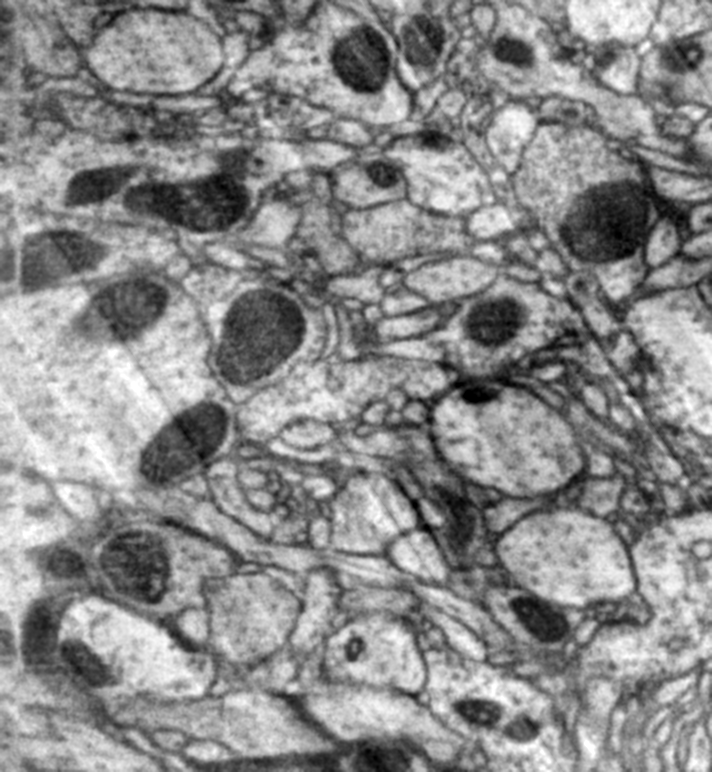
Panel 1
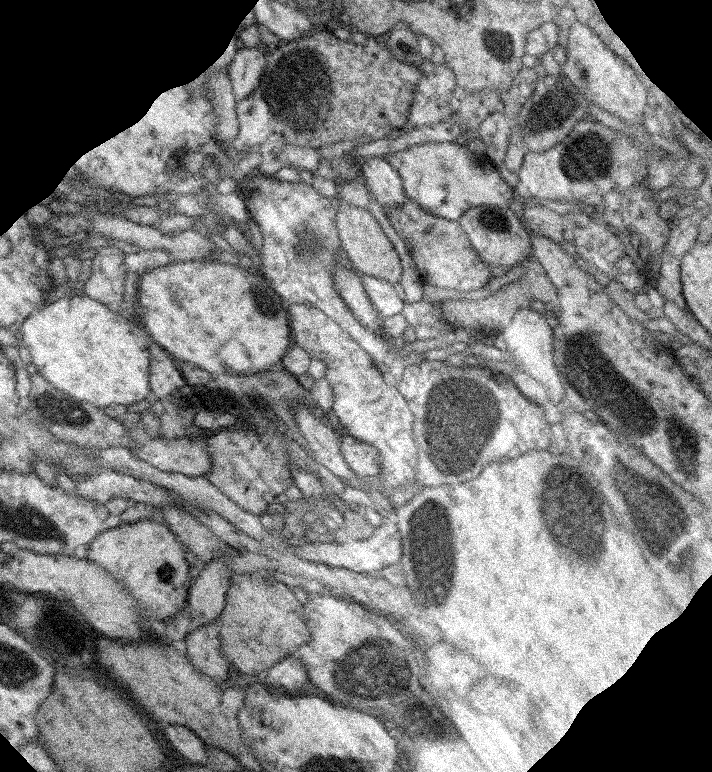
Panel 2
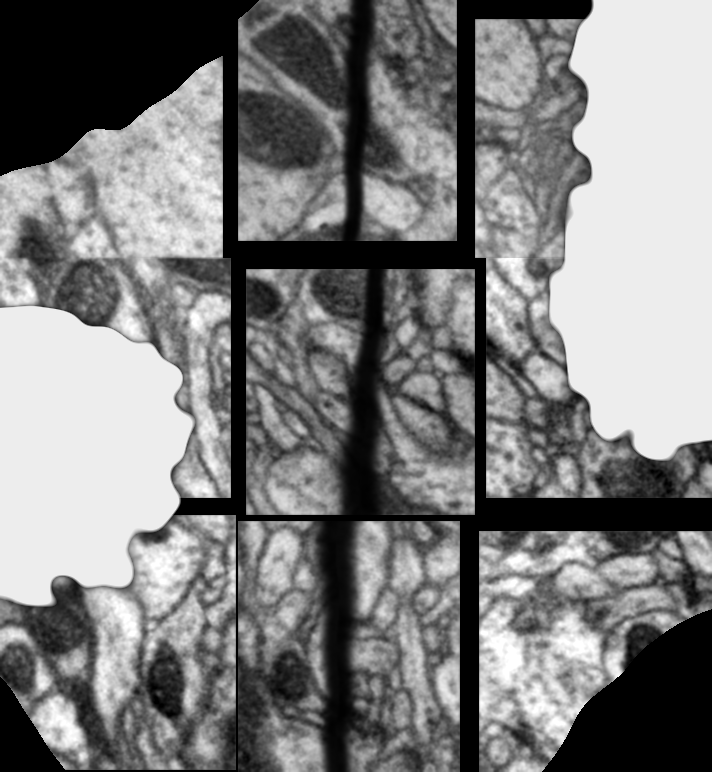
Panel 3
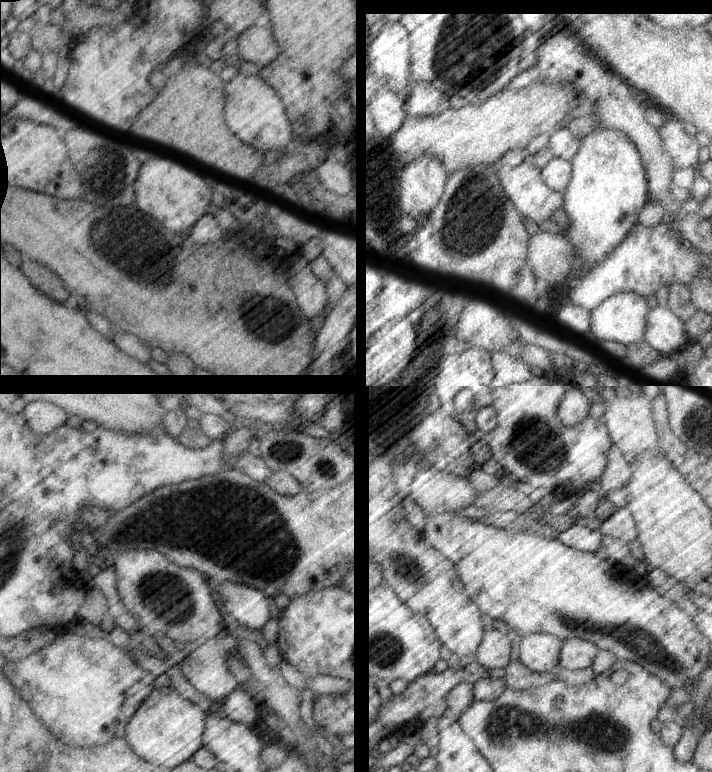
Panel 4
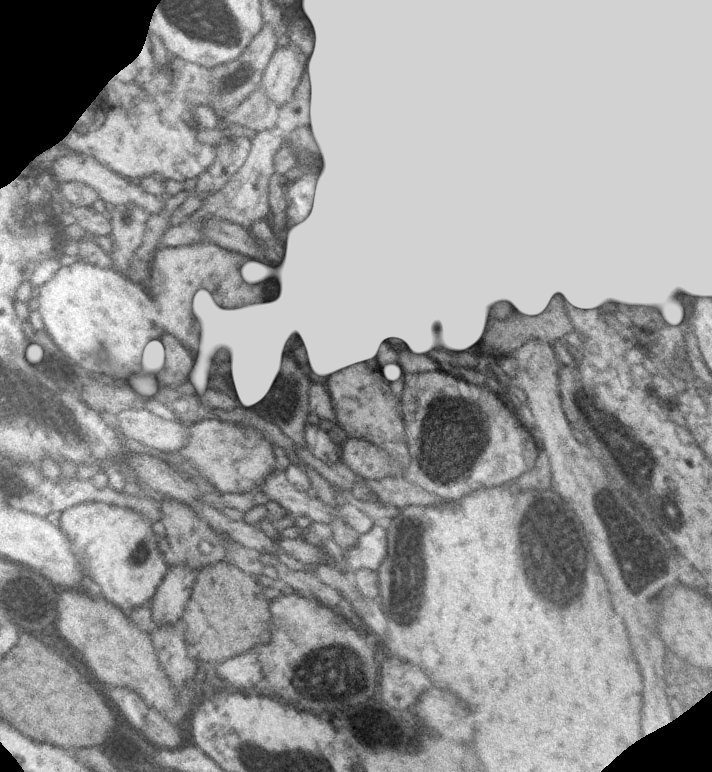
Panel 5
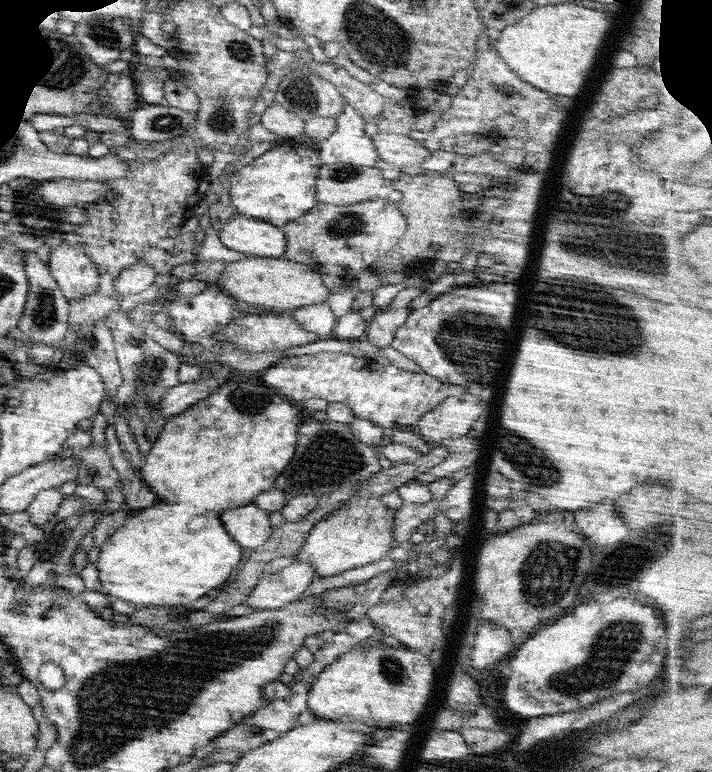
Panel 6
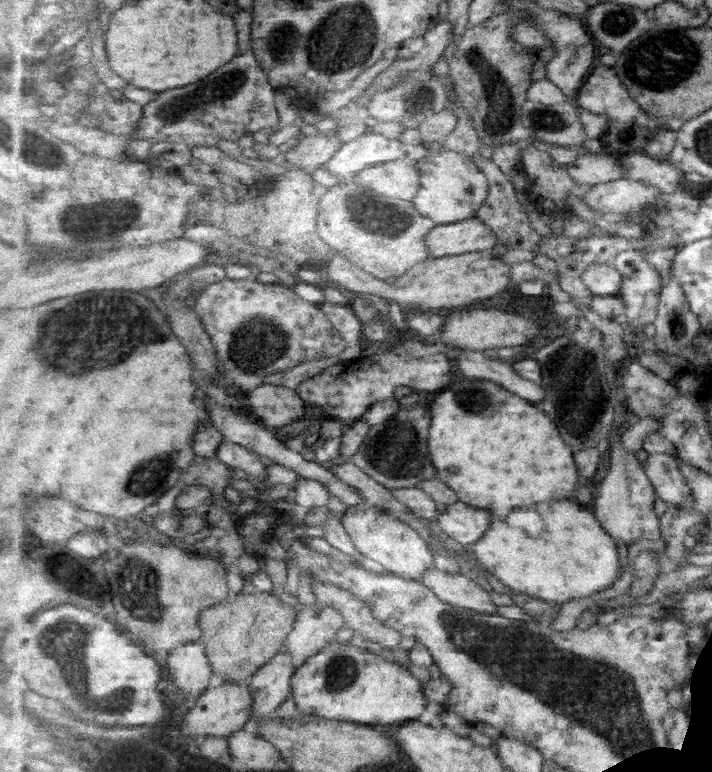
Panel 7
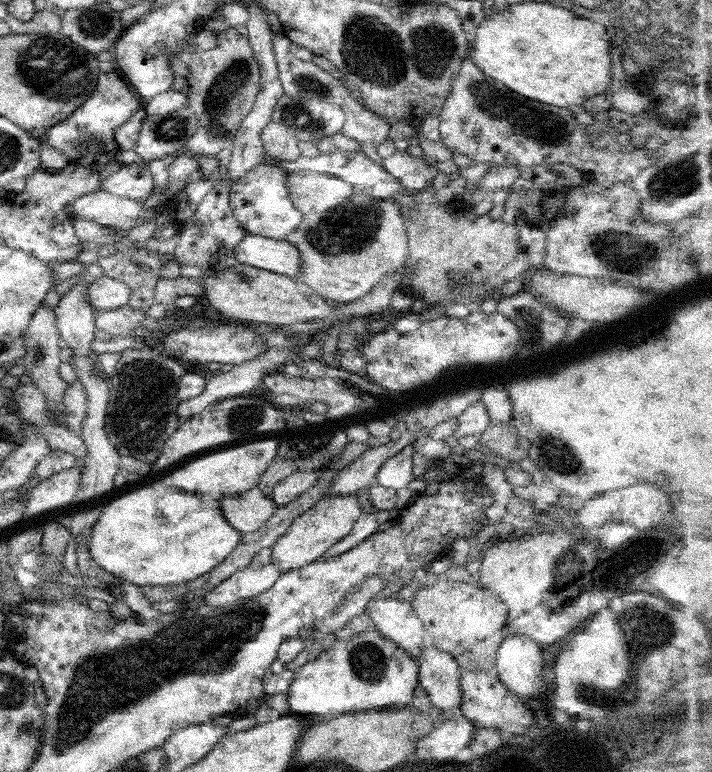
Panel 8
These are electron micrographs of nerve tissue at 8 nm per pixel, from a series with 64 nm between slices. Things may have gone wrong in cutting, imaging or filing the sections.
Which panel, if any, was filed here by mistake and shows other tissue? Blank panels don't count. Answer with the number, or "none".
4

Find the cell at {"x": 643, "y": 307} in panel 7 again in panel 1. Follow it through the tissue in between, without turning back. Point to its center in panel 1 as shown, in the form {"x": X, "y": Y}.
{"x": 665, "y": 244}

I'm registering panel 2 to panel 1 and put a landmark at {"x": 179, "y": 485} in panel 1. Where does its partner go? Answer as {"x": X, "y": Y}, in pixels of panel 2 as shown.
{"x": 405, "y": 583}

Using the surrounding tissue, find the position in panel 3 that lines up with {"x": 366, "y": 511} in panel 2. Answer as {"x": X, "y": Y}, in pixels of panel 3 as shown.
{"x": 268, "y": 363}

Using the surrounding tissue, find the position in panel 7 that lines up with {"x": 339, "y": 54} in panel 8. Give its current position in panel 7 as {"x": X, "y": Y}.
{"x": 375, "y": 46}

